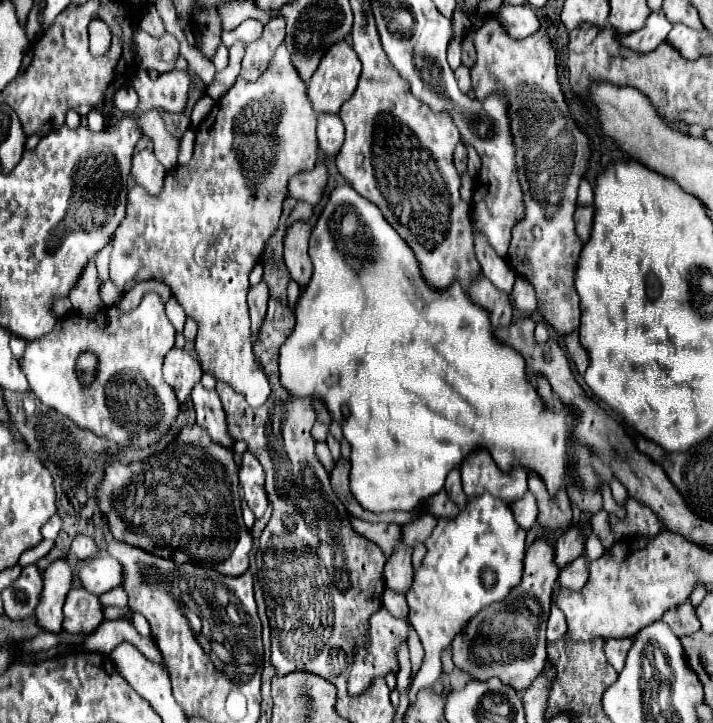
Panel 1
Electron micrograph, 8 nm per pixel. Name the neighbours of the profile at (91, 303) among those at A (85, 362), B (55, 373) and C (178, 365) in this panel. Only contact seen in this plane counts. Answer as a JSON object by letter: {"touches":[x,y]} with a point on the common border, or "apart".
{"A":"apart","B":{"touches":[88,315]},"C":"apart"}

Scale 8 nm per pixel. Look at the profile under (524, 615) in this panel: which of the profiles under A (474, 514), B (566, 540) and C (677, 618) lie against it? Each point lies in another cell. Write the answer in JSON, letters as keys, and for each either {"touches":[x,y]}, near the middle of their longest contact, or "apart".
{"A":{"touches":[497,601]},"B":{"touches":[554,557]},"C":"apart"}

